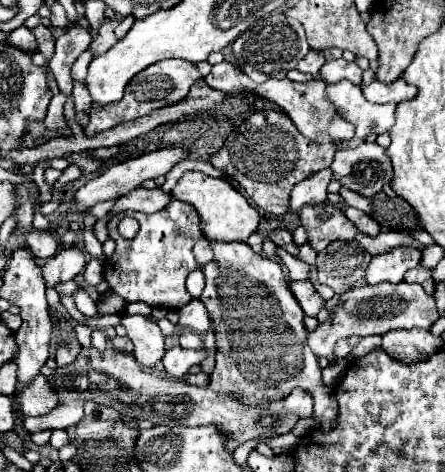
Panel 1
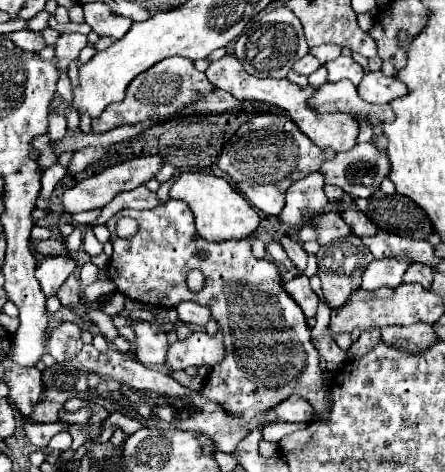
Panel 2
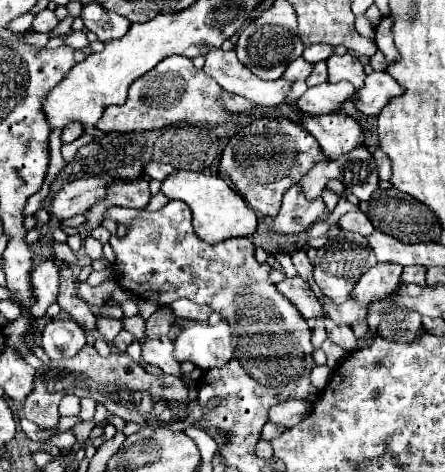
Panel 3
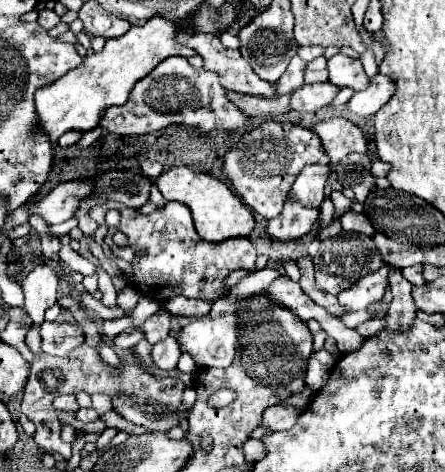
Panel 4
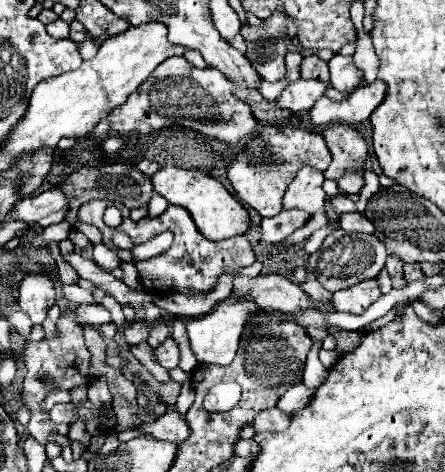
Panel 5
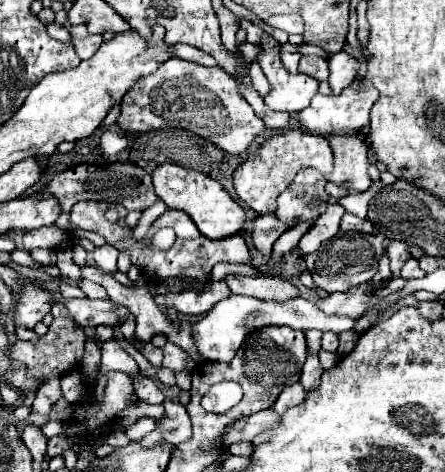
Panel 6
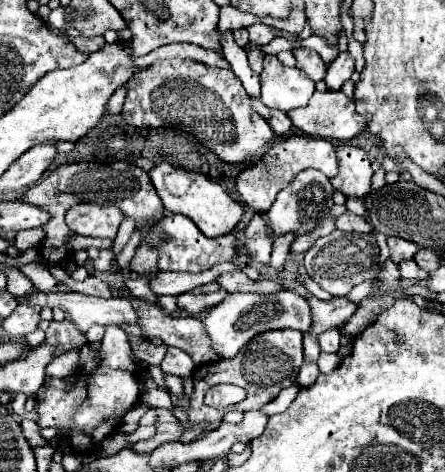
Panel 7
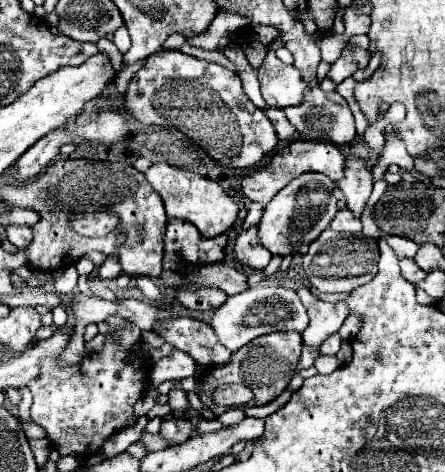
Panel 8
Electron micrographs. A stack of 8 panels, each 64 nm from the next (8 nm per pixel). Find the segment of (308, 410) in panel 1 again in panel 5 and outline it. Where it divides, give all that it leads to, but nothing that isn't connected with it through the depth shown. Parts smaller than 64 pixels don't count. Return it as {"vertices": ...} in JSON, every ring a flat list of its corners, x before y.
{"vertices":[[268,408,256,416,256,422,252,426,256,432,264,432,264,430,282,432,290,426,290,414,278,410,278,408]]}

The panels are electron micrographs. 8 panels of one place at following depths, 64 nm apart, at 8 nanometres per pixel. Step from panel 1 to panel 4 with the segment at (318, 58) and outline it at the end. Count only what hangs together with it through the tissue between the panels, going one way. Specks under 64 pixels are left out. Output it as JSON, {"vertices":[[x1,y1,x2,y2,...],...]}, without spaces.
{"vertices":[[294,56,284,72,284,76,276,82,278,86,278,94,286,94,292,92,296,88,300,88,304,84,304,70,306,70,306,62,300,56]]}

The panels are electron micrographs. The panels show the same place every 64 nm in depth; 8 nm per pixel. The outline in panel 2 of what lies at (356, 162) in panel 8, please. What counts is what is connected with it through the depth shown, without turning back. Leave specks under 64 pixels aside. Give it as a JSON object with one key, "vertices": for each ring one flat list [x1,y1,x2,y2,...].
{"vertices":[[224,56,222,60,210,62,210,68,206,72,206,78,214,84,214,88,226,90,232,96,236,96,238,100,246,100,246,98,248,100,260,100,260,102,274,104,274,106,286,110,290,114,290,118,294,120,294,124,300,128,300,132,306,134,320,148,334,148,336,152,342,152,342,150,348,150,348,148,352,148,356,144,358,124,356,124,356,120,352,120,352,116,344,116,344,112,318,114,316,110,310,108,308,102,314,96,314,92,318,90,314,86,300,88,298,84,292,84,286,78,282,78,282,80,274,80,274,78,260,80,260,78,252,78,234,56]]}

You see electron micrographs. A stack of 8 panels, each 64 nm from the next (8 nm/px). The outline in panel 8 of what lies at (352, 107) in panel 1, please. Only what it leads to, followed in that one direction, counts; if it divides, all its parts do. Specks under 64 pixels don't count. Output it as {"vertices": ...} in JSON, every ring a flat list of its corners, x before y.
{"vertices":[[268,50,264,64,258,70,262,98,268,106,274,108,288,108,302,104,304,92,308,88,314,88,314,82,304,82,300,72,294,66,286,66,276,58,272,50]]}

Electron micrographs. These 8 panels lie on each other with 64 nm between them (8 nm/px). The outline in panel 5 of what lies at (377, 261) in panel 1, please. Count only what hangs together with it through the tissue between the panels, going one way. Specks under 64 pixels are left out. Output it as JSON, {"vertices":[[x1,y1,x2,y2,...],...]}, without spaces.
{"vertices":[[364,280,352,288,334,292,332,298,332,310,336,312,350,312,350,314,362,314,372,302,376,302,382,296,378,280]]}

